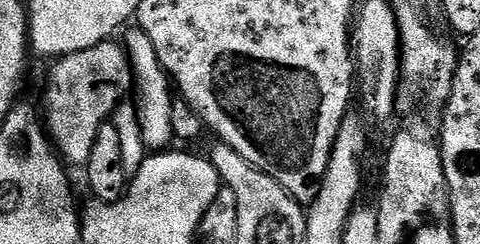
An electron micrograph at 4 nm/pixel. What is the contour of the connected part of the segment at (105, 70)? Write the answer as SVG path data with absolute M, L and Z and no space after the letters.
M104 42L89 46L89 50L58 57L47 76L42 108L45 128L55 151L68 165L87 165L93 142L97 142L97 132L114 117L116 109L132 91L131 60L127 57L126 47L122 43L111 43L115 42Z

